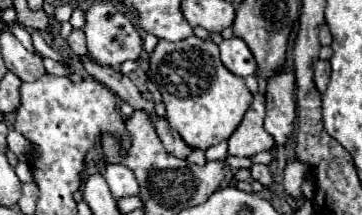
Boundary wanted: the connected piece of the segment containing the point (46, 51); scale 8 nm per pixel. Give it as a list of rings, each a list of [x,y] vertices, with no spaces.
[[[38,32],[31,33],[31,37],[36,51],[39,52],[42,57],[52,58],[55,61],[59,61],[64,65],[67,65],[64,58],[58,52],[54,51],[51,46],[48,46]]]

